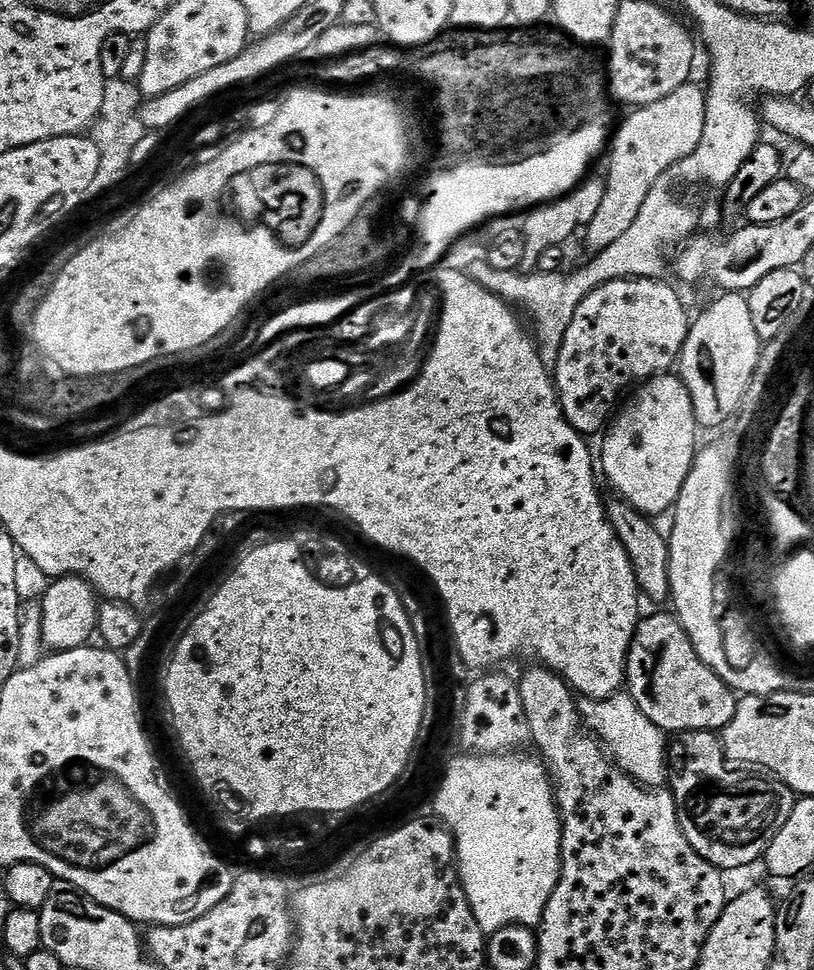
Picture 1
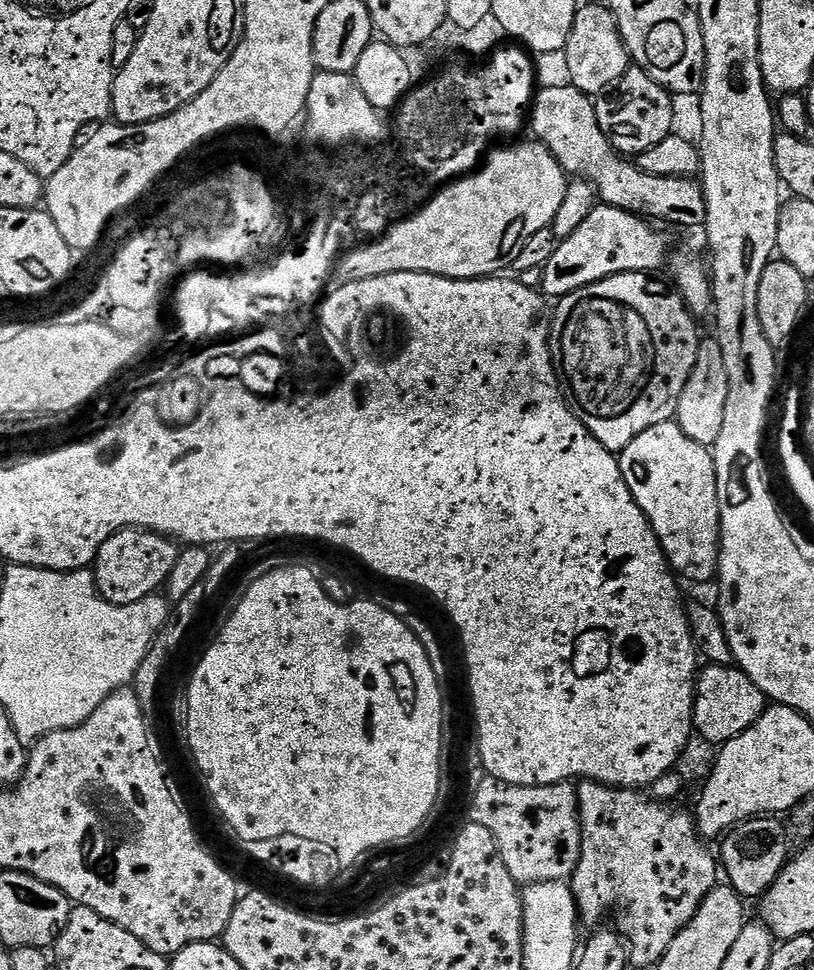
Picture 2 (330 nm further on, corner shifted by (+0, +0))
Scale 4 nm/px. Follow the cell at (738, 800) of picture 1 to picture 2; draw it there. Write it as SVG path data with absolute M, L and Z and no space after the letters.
M775 815L757 816L755 820L745 820L744 823L736 825L723 837L719 845L720 852L718 848L718 860L722 865L723 875L724 872L728 875L727 883L741 898L763 897L788 863L788 832L780 820L783 819Z

